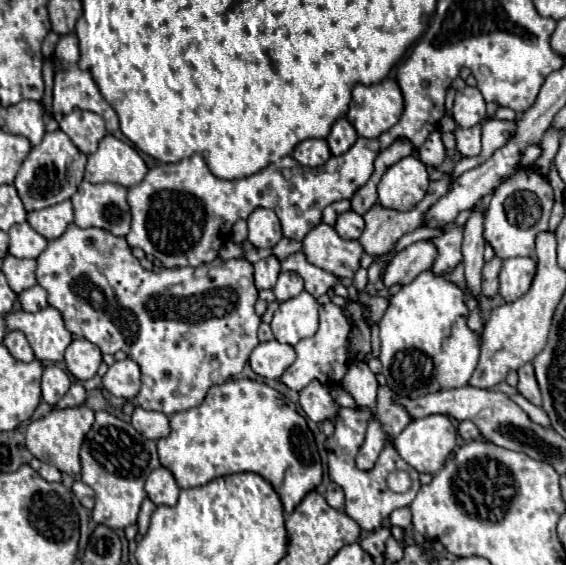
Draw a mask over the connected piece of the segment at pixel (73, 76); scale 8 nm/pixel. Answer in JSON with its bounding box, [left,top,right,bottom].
[52,33,118,133]

